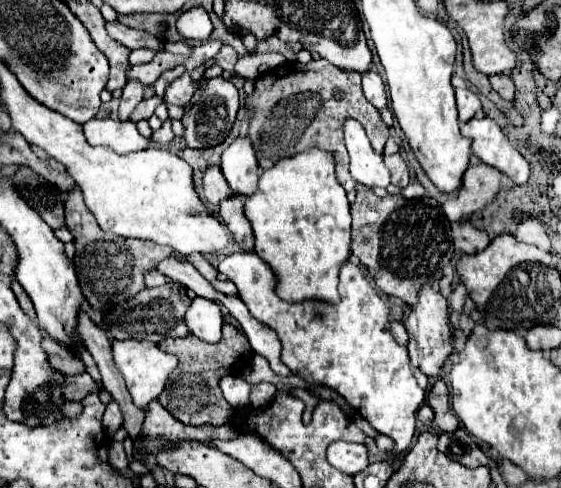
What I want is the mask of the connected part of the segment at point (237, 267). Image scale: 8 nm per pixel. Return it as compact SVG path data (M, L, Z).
M238 252L226 256L218 264L218 272L226 274L228 280L232 280L238 288L238 296L248 306L250 314L270 326L280 342L282 342L282 354L280 360L302 380L308 384L320 384L336 390L352 408L356 408L380 434L386 434L396 442L394 454L408 450L414 430L416 430L416 412L426 400L426 390L422 390L412 374L410 358L406 346L400 346L392 332L390 332L390 308L386 302L378 296L378 292L370 286L370 282L364 278L362 270L352 264L350 260L340 268L340 296L342 300L336 304L324 302L324 300L304 300L304 302L286 302L276 294L276 274L274 270L256 254L256 252Z

